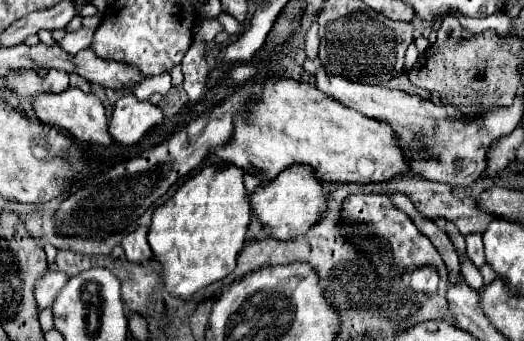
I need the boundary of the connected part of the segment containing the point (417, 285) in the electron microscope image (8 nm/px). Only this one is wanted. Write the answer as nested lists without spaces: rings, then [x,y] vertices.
[[[433,265],[417,267],[411,275],[411,287],[415,291],[431,295],[431,293],[437,293],[437,285],[439,285],[439,273]]]

